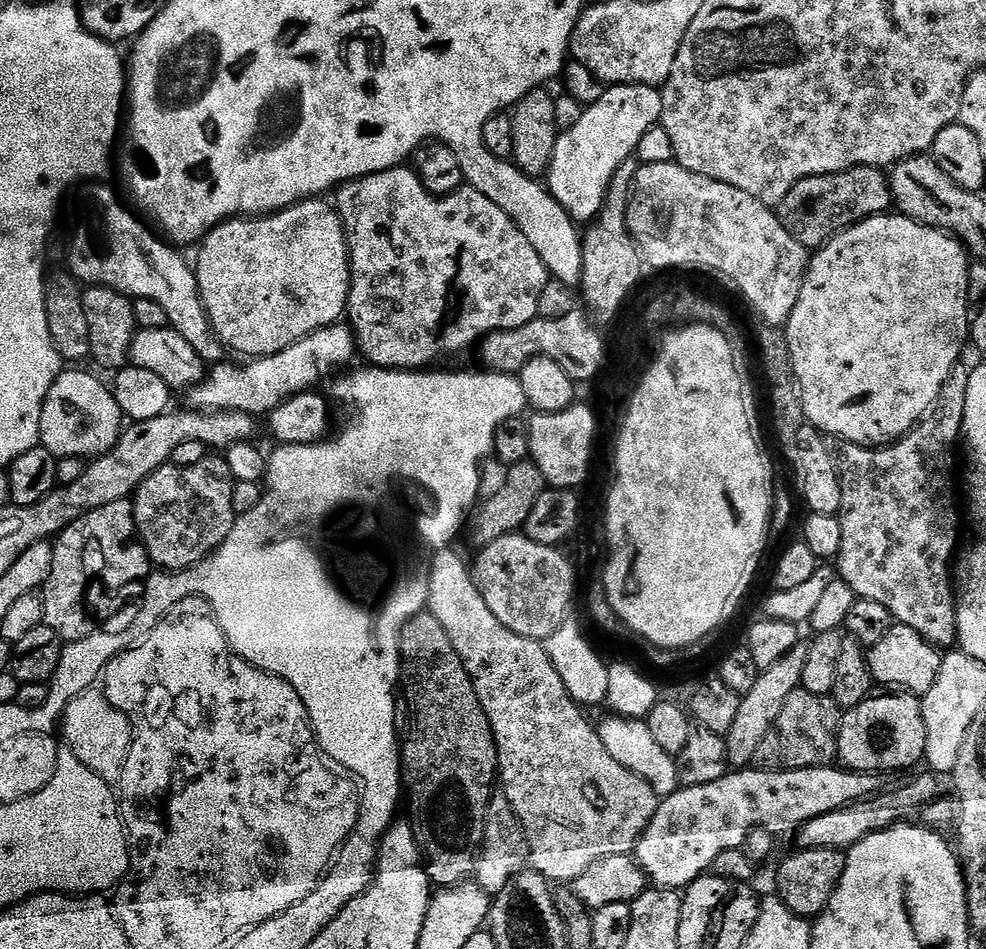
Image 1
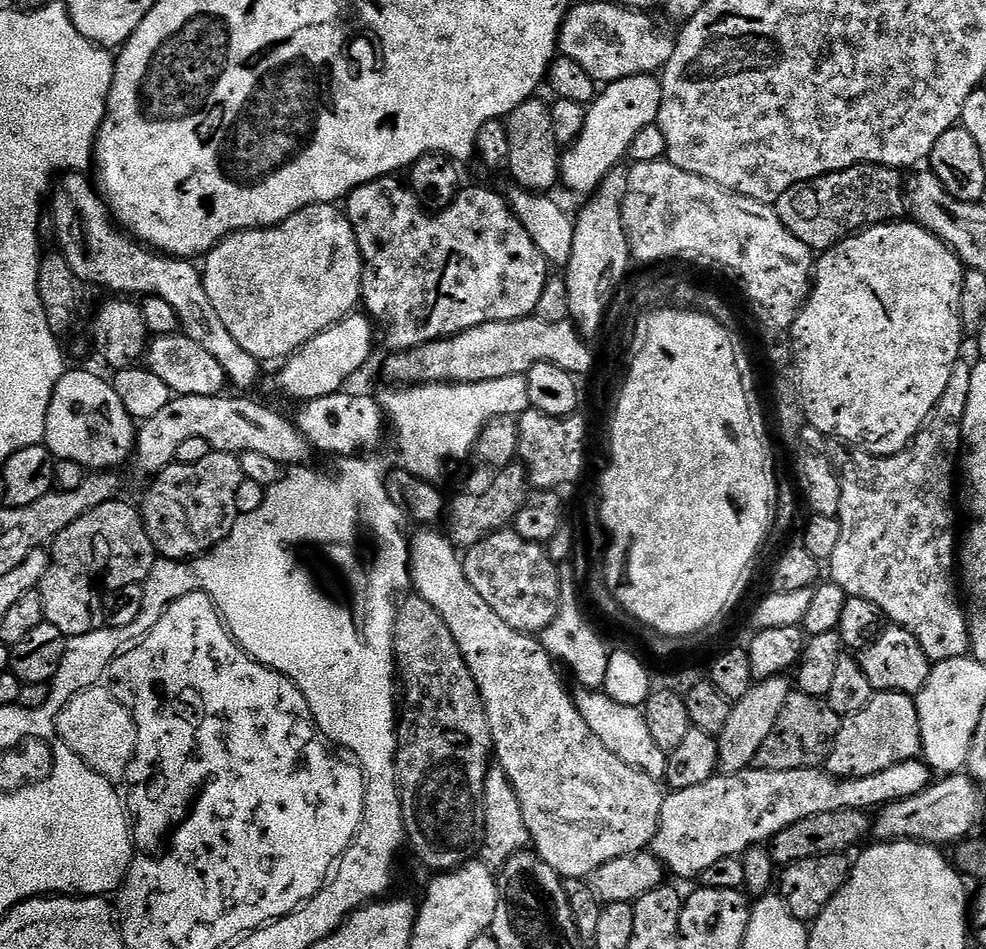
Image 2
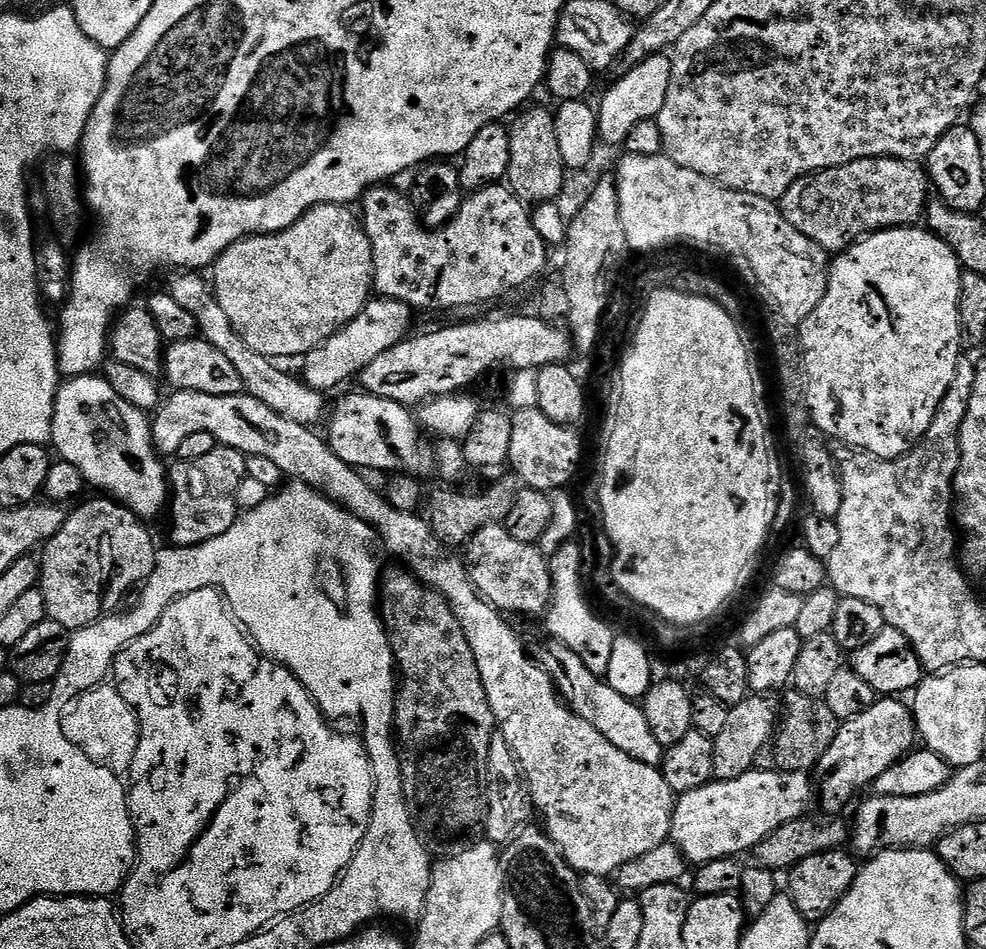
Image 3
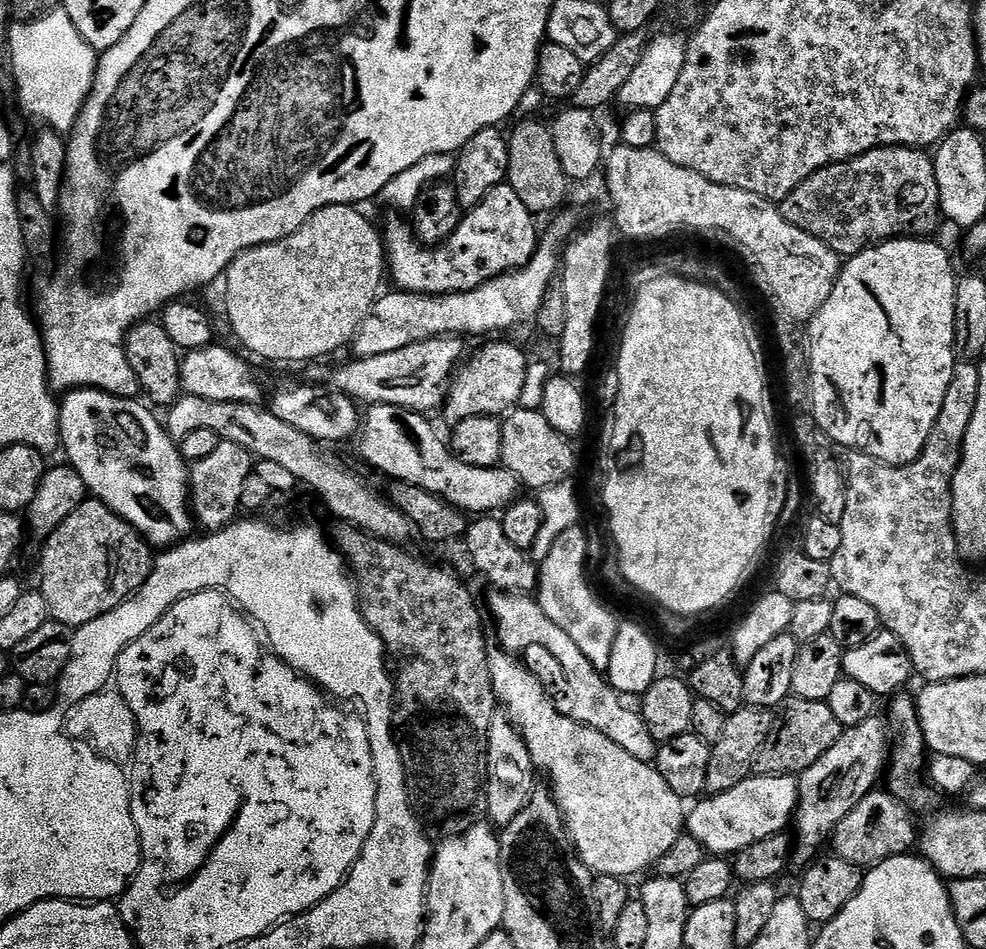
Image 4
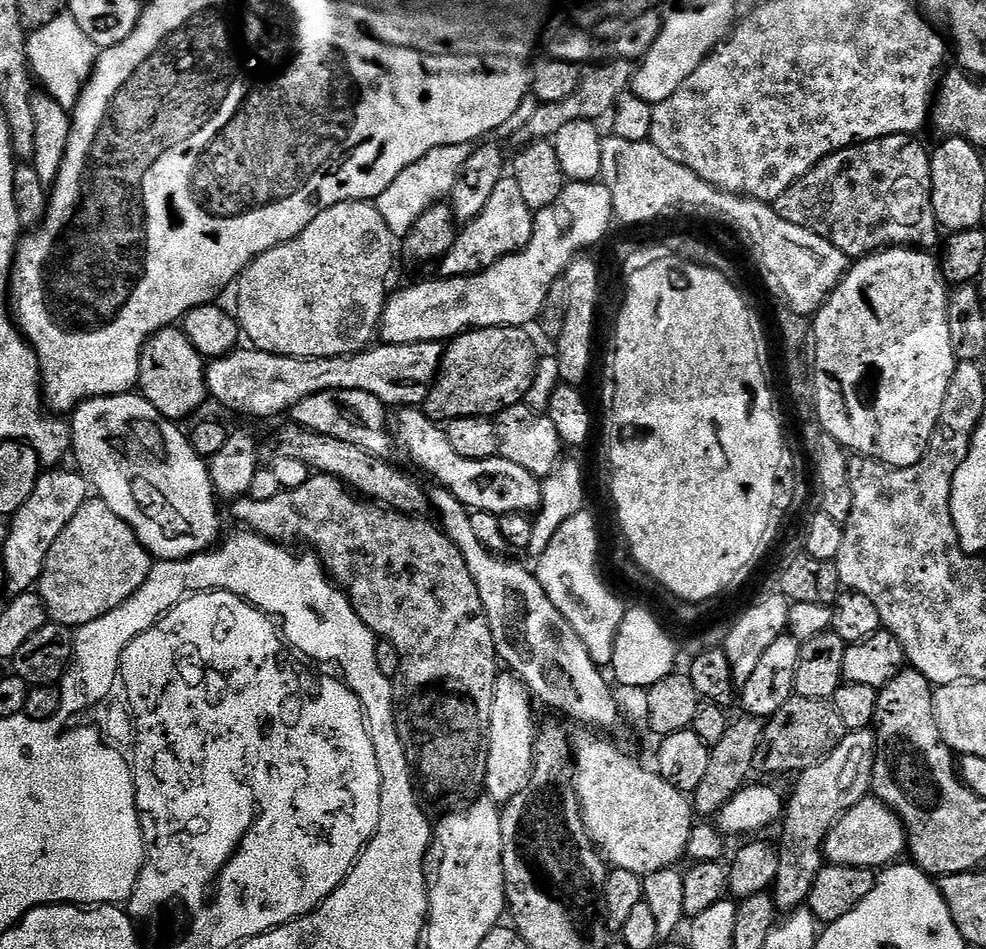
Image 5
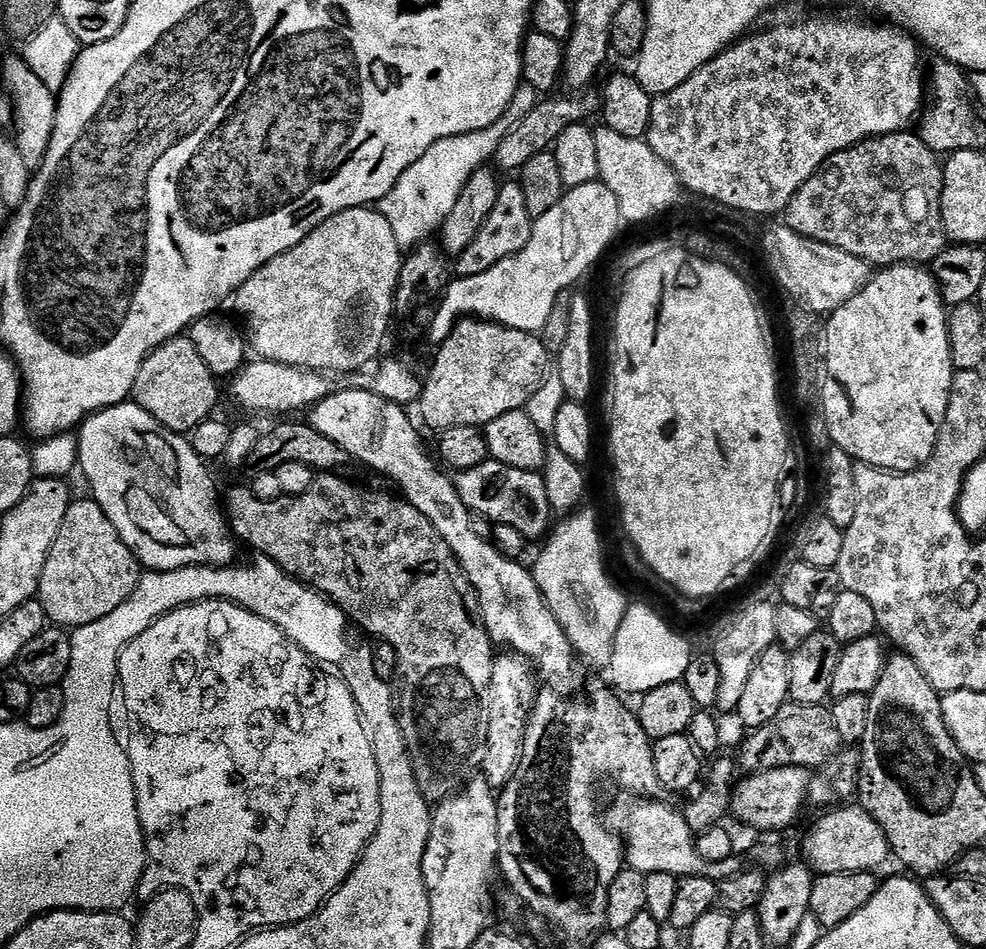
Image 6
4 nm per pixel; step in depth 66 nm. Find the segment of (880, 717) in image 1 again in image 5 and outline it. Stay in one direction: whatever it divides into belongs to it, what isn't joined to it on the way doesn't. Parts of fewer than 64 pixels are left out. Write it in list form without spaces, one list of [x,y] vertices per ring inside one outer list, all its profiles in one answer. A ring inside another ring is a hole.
[[[868,728],[849,731],[838,746],[822,762],[810,766],[795,777],[792,796],[787,797],[786,811],[782,817],[784,829],[778,839],[778,874],[770,895],[776,903],[777,913],[787,914],[805,907],[814,878],[824,867],[824,843],[832,825],[846,814],[858,801],[869,795],[874,774],[876,756],[876,733]]]

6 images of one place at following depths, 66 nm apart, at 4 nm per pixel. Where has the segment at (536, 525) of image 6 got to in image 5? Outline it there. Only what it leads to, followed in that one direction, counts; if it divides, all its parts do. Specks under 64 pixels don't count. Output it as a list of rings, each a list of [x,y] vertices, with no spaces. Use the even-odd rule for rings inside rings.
[[[419,407],[396,408],[390,420],[390,432],[394,437],[395,451],[400,451],[414,467],[429,472],[436,479],[435,483],[445,488],[454,498],[458,498],[458,502],[462,502],[465,508],[478,512],[491,512],[499,518],[513,514],[532,514],[539,509],[542,502],[540,493],[542,484],[537,477],[532,476],[528,470],[522,470],[522,466],[514,466],[514,462],[503,460],[498,454],[485,460],[462,458],[460,454],[455,454],[444,434],[444,428],[433,423]]]

